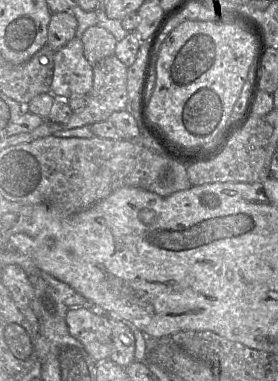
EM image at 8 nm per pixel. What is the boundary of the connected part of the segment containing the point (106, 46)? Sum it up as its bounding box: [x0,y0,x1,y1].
[81,24,116,66]

